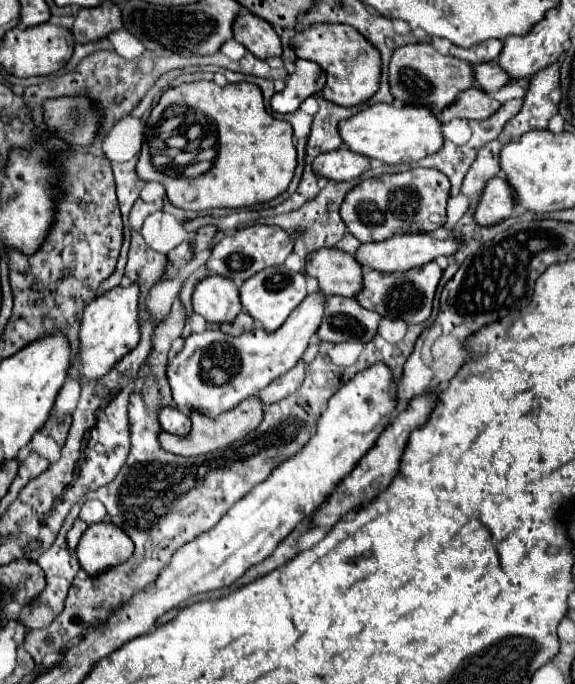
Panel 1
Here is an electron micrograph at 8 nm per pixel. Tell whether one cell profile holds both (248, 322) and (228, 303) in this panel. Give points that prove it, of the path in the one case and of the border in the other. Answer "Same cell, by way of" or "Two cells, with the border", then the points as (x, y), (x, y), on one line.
Two cells, with the border (218, 327), (222, 326), (224, 323), (232, 323), (232, 321), (234, 321), (234, 319), (241, 313), (241, 310), (243, 310)

